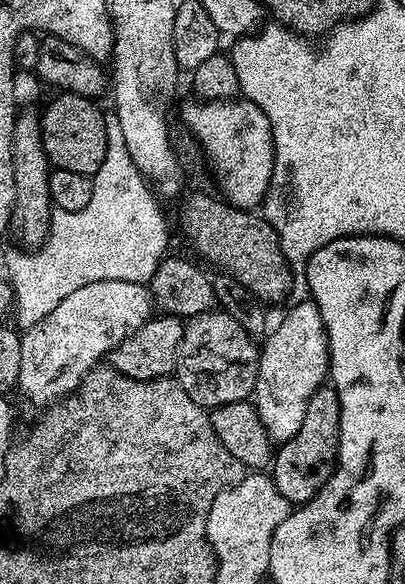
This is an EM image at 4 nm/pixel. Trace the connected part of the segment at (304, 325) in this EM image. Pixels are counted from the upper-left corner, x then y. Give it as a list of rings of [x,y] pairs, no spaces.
[[[311,300],[298,303],[275,326],[276,323],[263,339],[265,342],[262,342],[254,405],[273,443],[283,444],[292,439],[294,432],[298,432],[298,428],[302,428],[308,397],[319,386],[325,385],[329,377],[328,333],[320,310]]]

